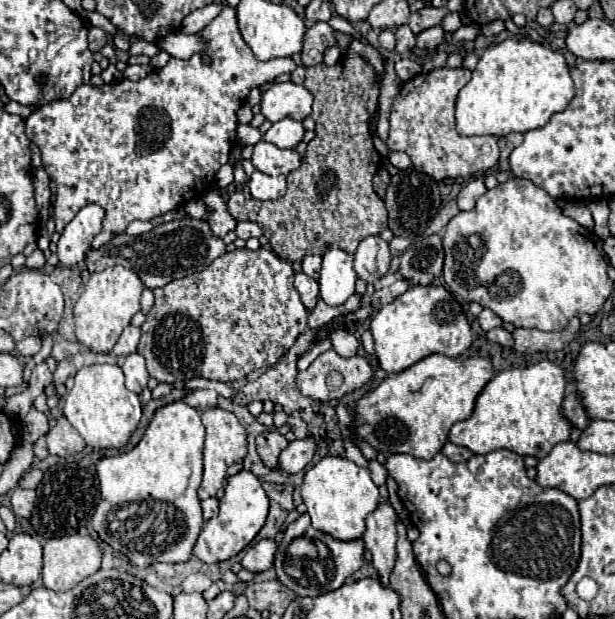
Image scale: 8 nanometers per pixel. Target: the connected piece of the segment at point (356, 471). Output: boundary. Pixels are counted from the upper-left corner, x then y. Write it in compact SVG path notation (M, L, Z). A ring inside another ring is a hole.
M327 456L307 470L301 496L313 528L343 542L361 538L365 532L365 518L379 506L379 490L371 480L369 470L357 466L345 456Z

